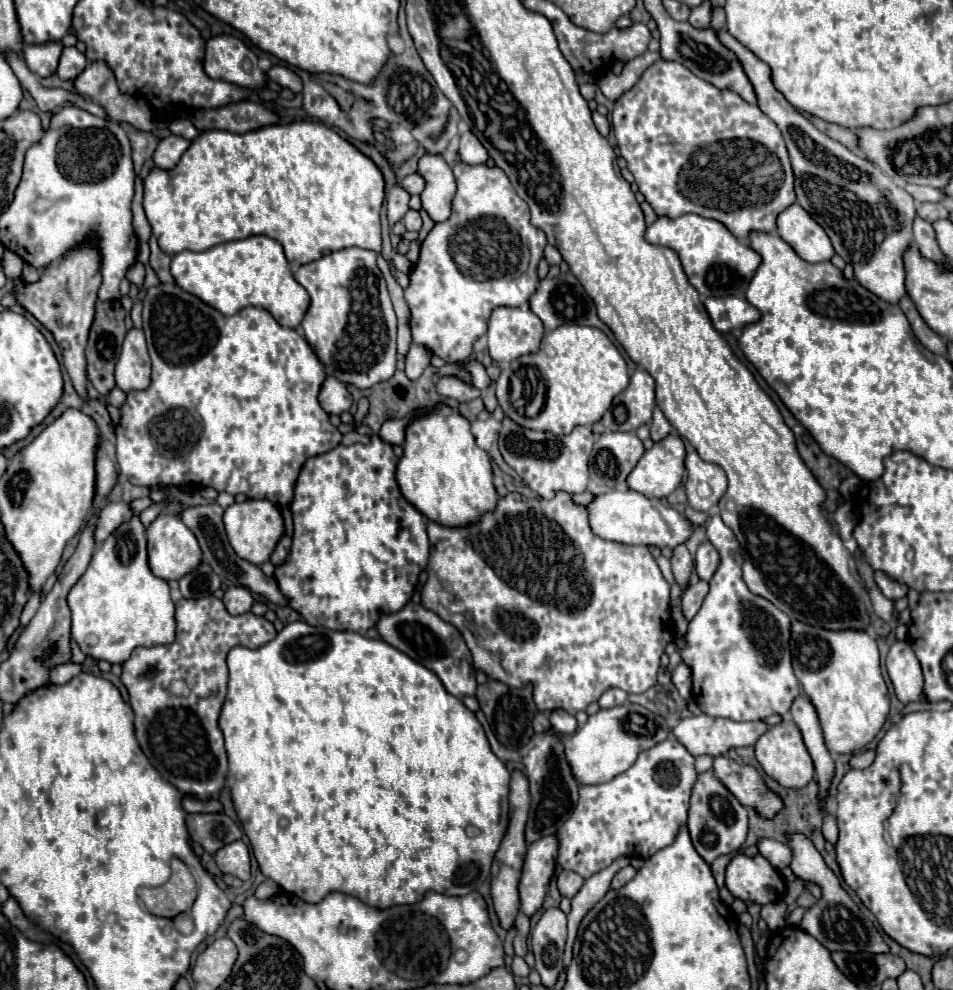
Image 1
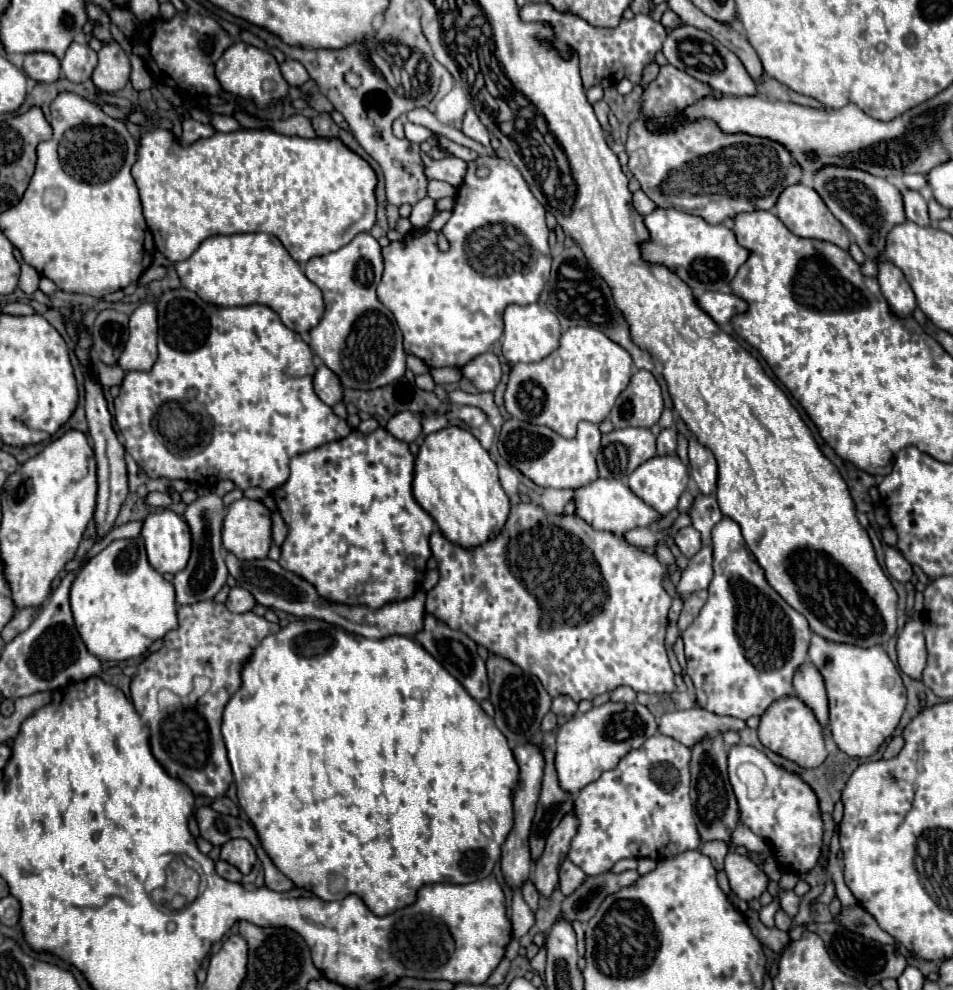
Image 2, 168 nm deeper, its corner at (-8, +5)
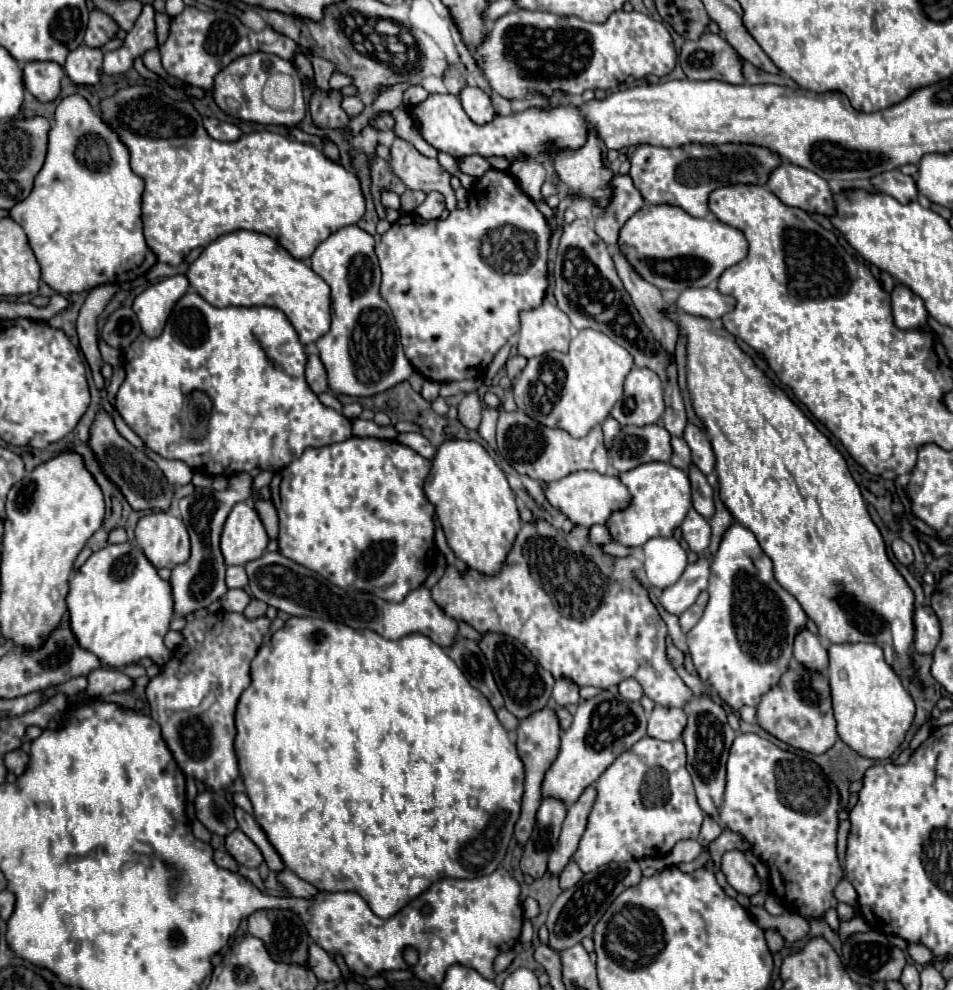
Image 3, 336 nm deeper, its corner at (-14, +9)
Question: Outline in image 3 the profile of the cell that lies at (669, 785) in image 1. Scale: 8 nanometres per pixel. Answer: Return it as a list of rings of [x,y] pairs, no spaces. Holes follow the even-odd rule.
[[[650,736],[638,740],[630,750],[624,750],[618,760],[596,782],[596,802],[588,816],[586,832],[580,838],[578,850],[574,852],[574,860],[580,870],[594,872],[596,868],[608,862],[622,862],[622,860],[640,860],[640,858],[664,858],[670,854],[676,842],[696,838],[698,828],[702,826],[704,812],[696,802],[692,778],[686,770],[686,748],[682,740],[654,740]]]

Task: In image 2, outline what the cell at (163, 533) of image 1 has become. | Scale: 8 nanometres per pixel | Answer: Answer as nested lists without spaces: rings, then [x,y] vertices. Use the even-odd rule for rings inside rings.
[[[172,510],[150,514],[142,526],[142,538],[156,572],[176,574],[186,568],[192,552],[192,534],[182,516]]]

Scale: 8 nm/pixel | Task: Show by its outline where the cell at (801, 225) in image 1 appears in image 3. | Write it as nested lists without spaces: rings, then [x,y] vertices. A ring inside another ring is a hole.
[[[782,162],[772,170],[766,188],[770,188],[770,192],[774,192],[786,206],[796,206],[824,216],[834,214],[834,200],[828,182],[806,168]]]

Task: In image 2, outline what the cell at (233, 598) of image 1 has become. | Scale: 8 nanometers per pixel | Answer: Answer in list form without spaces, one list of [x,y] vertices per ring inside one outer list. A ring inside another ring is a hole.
[[[234,586],[234,588],[230,590],[230,594],[228,594],[228,600],[226,600],[226,608],[228,608],[230,612],[238,612],[238,614],[250,612],[250,610],[254,608],[254,604],[256,604],[254,596],[252,596],[248,590],[240,588],[240,586]]]

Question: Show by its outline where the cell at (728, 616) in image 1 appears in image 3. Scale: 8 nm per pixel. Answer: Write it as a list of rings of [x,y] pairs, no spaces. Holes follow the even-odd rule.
[[[738,522],[726,530],[716,558],[710,564],[708,594],[710,600],[702,618],[688,632],[688,650],[694,666],[700,678],[706,680],[716,696],[730,708],[740,710],[746,704],[756,706],[762,694],[766,694],[780,680],[782,672],[786,672],[792,658],[794,636],[800,632],[802,626],[806,626],[806,614],[798,600],[776,582],[772,560],[762,552],[754,534]]]

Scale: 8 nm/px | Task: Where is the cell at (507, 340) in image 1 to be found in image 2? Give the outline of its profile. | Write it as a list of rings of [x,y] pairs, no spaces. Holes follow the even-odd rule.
[[[510,304],[504,310],[504,334],[502,334],[502,354],[510,364],[516,362],[538,362],[558,348],[560,324],[554,312],[548,312],[544,304]]]

